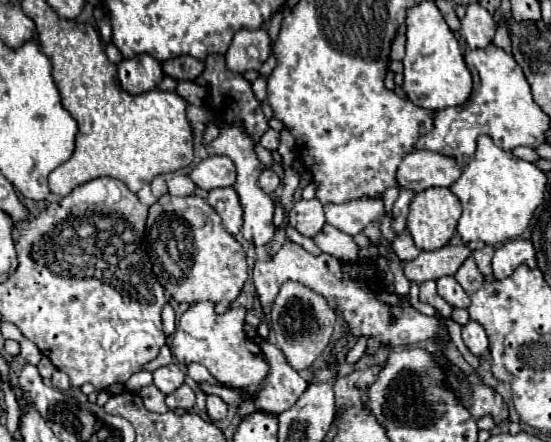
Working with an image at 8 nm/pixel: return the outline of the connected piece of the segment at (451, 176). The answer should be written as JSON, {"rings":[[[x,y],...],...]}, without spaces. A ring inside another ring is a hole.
{"rings":[[[411,151],[403,157],[397,169],[399,185],[415,193],[429,187],[449,187],[457,177],[461,177],[457,159],[433,151]]]}

